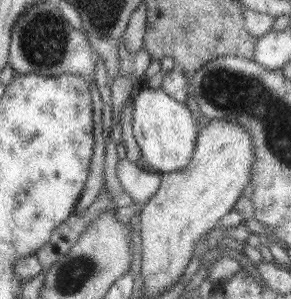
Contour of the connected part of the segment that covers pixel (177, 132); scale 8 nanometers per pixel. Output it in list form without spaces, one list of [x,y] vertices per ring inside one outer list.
[[[159,86],[142,89],[132,98],[131,132],[139,146],[139,158],[152,171],[178,172],[191,160],[198,127],[185,103],[173,100]]]

